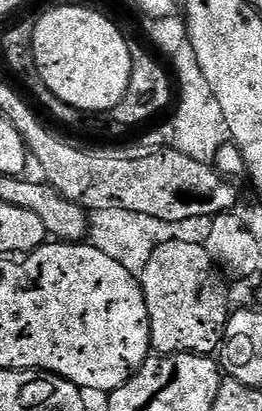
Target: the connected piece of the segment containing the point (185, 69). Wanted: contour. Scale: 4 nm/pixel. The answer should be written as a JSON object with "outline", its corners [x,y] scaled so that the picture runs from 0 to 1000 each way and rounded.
{"outline":[[[683,39],[592,44],[569,54],[565,71],[576,95],[592,109],[634,119],[664,139],[664,182],[672,207],[687,212],[687,251],[668,258],[672,270],[656,290],[656,358],[691,375],[718,377],[725,387],[752,394],[805,399],[840,358],[866,350],[874,324],[866,319],[866,294],[840,263],[840,251],[824,243],[824,231],[809,224],[809,207],[779,185],[779,173],[763,165],[763,153],[748,146],[725,105],[706,49]]]}

